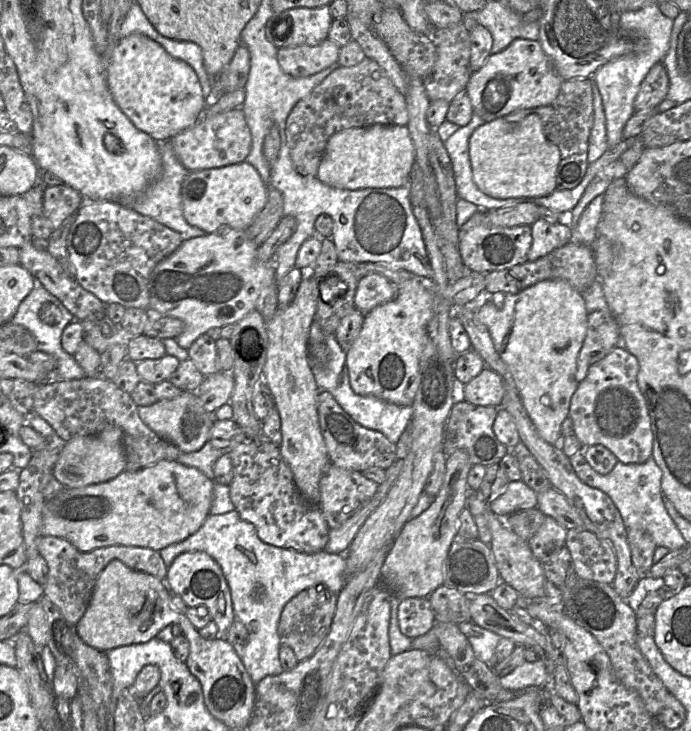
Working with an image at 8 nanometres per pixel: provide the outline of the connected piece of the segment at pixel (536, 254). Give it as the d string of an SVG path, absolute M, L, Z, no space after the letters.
M537 219L531 226L532 243L527 260L535 261L571 240L571 229L561 223L548 223Z

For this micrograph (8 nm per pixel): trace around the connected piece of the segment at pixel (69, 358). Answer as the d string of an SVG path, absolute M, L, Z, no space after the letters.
M34 278L32 290L20 303L10 321L25 327L34 336L38 343L38 351L46 352L56 358L57 367L54 372L54 379L73 380L85 377L85 373L74 359L74 356L62 348L61 334L63 329L74 319L74 316L60 300L50 294L41 282Z

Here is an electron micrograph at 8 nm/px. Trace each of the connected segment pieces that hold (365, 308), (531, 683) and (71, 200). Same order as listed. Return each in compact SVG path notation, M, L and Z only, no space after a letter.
M373 273L360 279L355 296L354 306L362 314L367 314L375 307L393 300L397 286L385 276Z
M538 659L535 662L524 661L509 674L499 677L502 688L520 692L527 687L545 687L549 691L550 676L545 663Z
M66 184L47 186L43 189L42 212L54 230L66 218L78 212L84 202L84 197Z

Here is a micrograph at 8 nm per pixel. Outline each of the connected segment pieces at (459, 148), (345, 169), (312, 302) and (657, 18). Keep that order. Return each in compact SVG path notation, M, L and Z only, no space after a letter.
M473 113L470 122L460 127L445 142L444 147L451 160L456 192L460 199L468 202L473 198L471 192L472 169L469 158L469 139L472 133L485 121L477 114Z
M375 124L333 134L316 177L338 189L398 188L409 185L414 164L415 150L407 126Z
M306 274L302 279L292 302L286 307L278 308L271 320L265 323L268 337L266 360L262 368L262 380L269 388L274 406L281 420L282 441L279 445L280 453L293 473L294 483L302 496L315 505L319 505L320 490L319 481L331 461L327 447L320 429L317 396L319 388L310 365L309 358L309 335L317 310L316 290L311 277Z
M650 4L638 10L620 13L620 27L632 36L634 50L604 64L592 76L602 98L608 148L616 146L623 140L623 128L635 113L634 100L641 82L650 68L662 62L667 53L673 22L673 19L660 11L658 4Z

